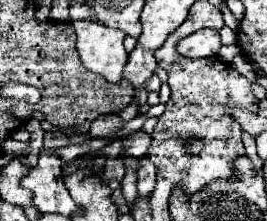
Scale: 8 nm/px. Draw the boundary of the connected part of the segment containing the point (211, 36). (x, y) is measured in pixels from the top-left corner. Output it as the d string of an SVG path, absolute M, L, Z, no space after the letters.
M200 29L178 43L178 51L190 59L212 57L218 53L220 47L220 33L216 29Z

